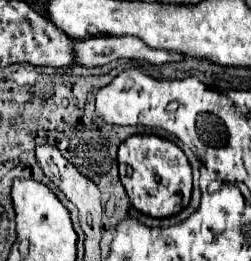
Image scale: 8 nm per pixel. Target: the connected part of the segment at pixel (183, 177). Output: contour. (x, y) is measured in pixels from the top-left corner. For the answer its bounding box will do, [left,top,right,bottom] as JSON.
[119,134,191,218]

